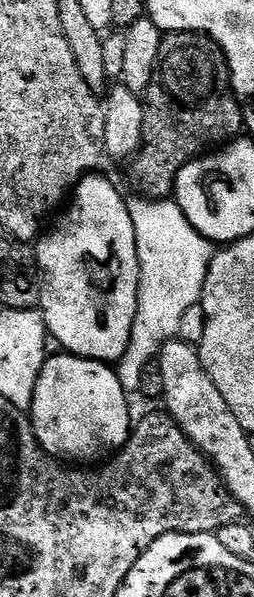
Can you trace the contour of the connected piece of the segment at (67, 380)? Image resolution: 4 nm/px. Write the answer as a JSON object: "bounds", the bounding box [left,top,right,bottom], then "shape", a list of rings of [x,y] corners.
{"bounds":[31,351,131,463],"shape":[[[64,351],[58,352],[58,357],[53,355],[46,356],[45,365],[41,369],[41,374],[37,380],[37,386],[35,387],[35,395],[33,396],[33,407],[31,410],[31,420],[33,422],[33,430],[35,435],[39,439],[41,448],[51,457],[58,459],[66,459],[70,457],[70,462],[73,463],[85,463],[81,461],[93,461],[96,457],[101,457],[104,453],[108,455],[116,454],[118,451],[124,449],[125,445],[131,436],[131,421],[129,425],[129,401],[131,401],[130,394],[126,393],[123,383],[117,378],[117,370],[112,364],[104,361],[92,361],[86,357],[74,357]]]}

